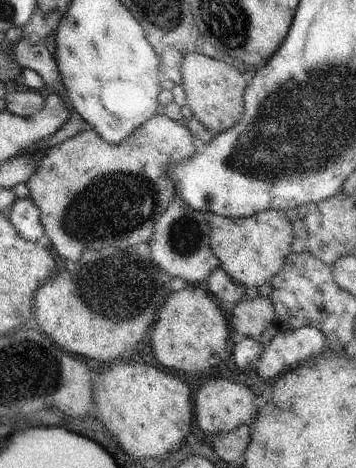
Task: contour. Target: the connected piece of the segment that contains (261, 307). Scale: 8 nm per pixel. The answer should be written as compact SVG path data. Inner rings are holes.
M268 297L243 299L236 304L228 323L238 334L258 339L267 329L274 329L273 305Z

